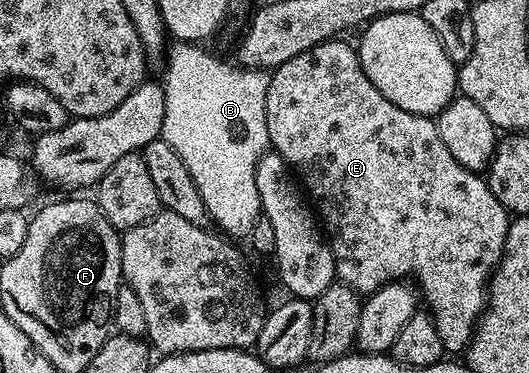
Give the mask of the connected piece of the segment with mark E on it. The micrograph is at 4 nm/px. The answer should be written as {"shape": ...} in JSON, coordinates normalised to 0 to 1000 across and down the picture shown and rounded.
{"shape":[[[652,105],[603,115],[558,147],[558,158],[543,158],[543,169],[535,169],[526,185],[514,188],[501,268],[505,362],[514,408],[526,410],[535,424],[541,442],[565,477],[575,515],[595,542],[597,579],[618,627],[622,665],[628,668],[629,692],[633,692],[635,751],[660,764],[673,786],[696,791],[735,753],[779,748],[802,815],[803,807],[811,815],[809,836],[830,887],[830,909],[837,920],[843,949],[877,949],[887,930],[887,912],[894,903],[894,885],[902,879],[902,858],[909,853],[924,804],[924,748],[932,740],[932,727],[947,702],[949,689],[955,686],[955,643],[962,627],[966,576],[955,563],[951,544],[943,544],[943,534],[928,523],[922,483],[909,464],[892,464],[888,453],[875,448],[875,437],[868,437],[868,426],[860,426],[860,416],[845,405],[837,373],[830,373],[824,322],[819,314],[796,314],[790,303],[771,303],[762,298],[762,287],[739,276],[739,265],[722,255],[709,233],[709,223],[694,212],[682,161],[675,153],[673,129],[645,107]]]}

